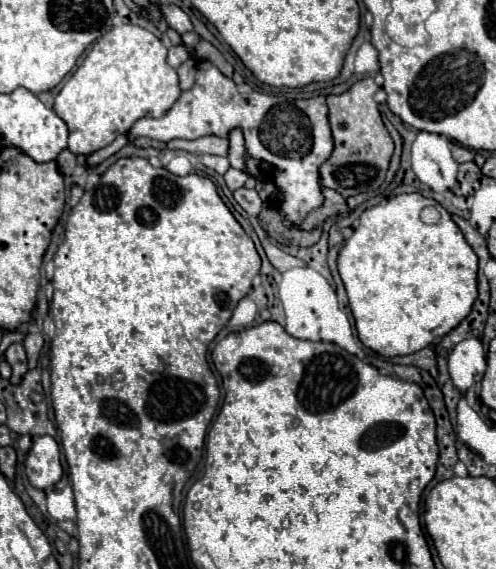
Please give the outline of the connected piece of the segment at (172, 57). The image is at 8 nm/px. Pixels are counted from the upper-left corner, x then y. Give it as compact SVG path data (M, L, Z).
M178 44L178 46L170 46L168 48L168 64L172 68L178 68L182 62L186 62L190 58L190 52L184 44Z

